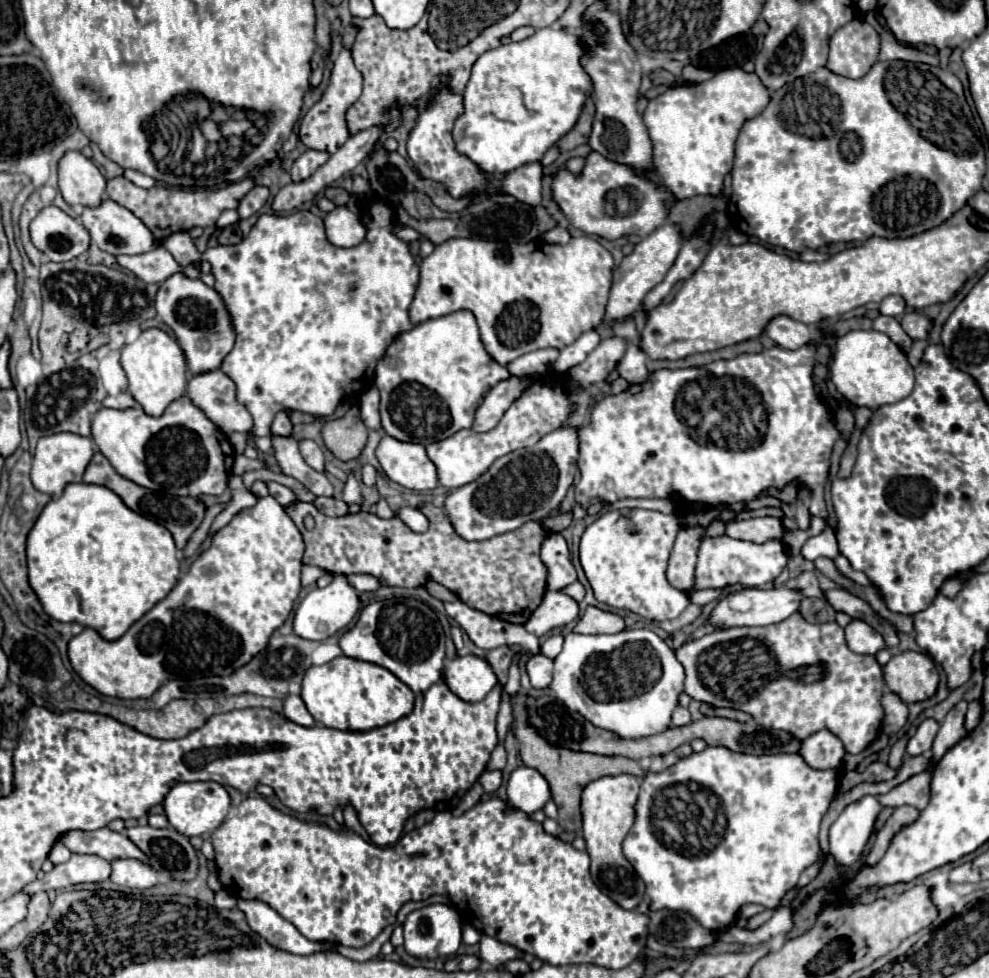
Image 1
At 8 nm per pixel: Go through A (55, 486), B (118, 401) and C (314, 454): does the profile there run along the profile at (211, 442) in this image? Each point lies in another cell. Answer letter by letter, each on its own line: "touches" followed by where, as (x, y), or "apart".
A: touches (93, 443)
B: touches (119, 408)
C: apart

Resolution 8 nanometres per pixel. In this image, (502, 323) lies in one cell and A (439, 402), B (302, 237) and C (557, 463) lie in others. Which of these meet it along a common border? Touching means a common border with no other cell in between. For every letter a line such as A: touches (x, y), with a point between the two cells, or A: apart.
A: touches (477, 327)
B: touches (413, 294)
C: apart

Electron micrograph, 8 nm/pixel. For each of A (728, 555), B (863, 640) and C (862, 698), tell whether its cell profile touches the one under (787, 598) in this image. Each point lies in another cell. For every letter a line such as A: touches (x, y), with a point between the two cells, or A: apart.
A: touches (749, 587)
B: apart
C: touches (758, 625)

